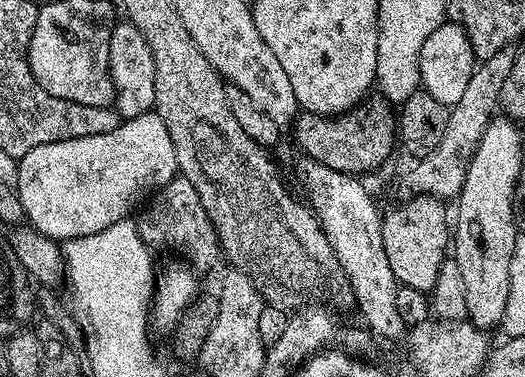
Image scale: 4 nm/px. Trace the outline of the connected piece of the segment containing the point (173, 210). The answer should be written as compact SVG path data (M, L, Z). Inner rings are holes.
M178 173L169 183L153 191L151 198L140 208L135 222L139 229L139 237L154 252L178 251L180 258L194 272L202 273L217 263L217 255L222 254L211 221L207 217L207 209L203 209L203 201L199 201L199 193L195 193L195 185Z

